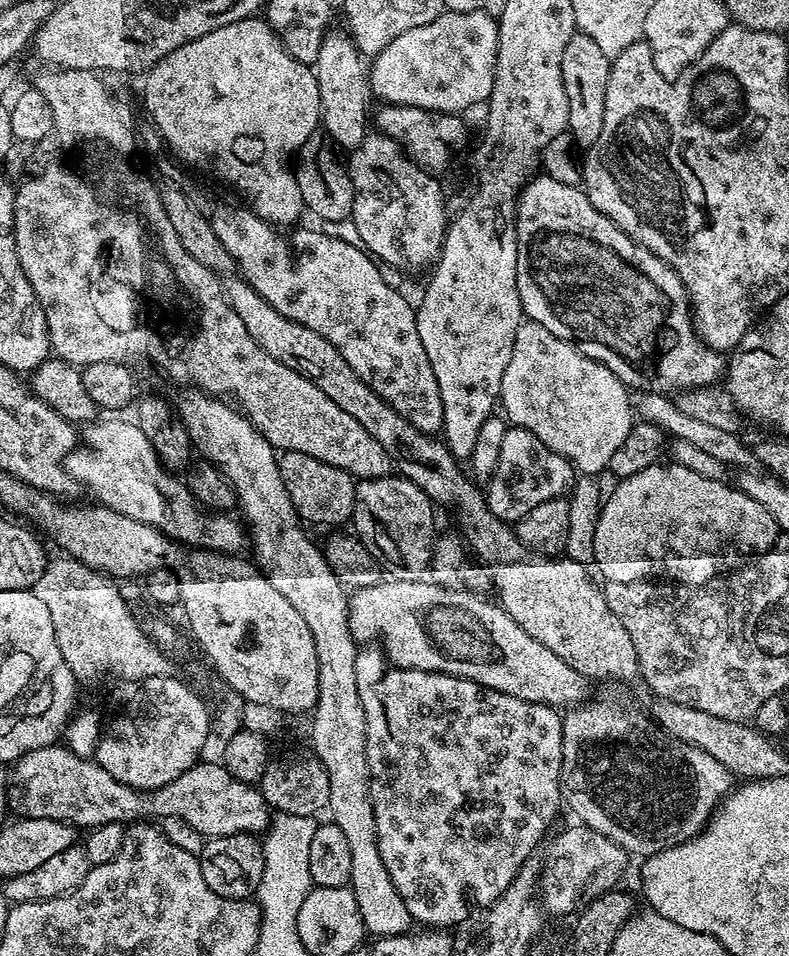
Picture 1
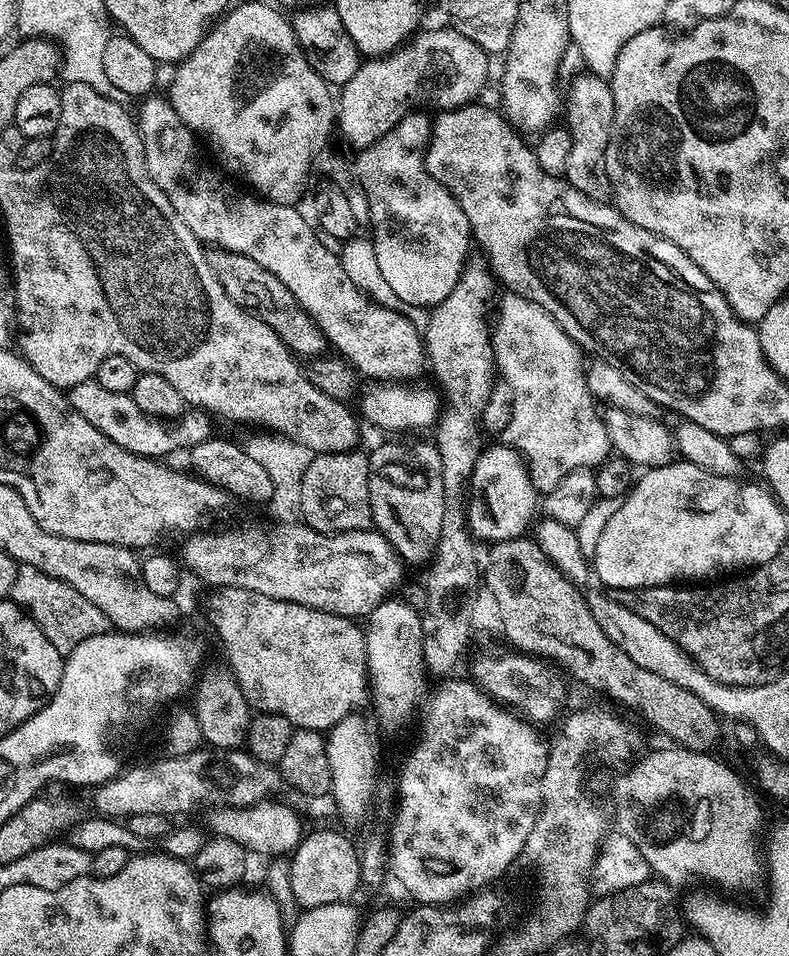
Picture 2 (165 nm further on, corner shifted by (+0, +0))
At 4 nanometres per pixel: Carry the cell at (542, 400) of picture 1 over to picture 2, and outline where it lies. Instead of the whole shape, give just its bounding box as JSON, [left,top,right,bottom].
[490,294,610,494]

